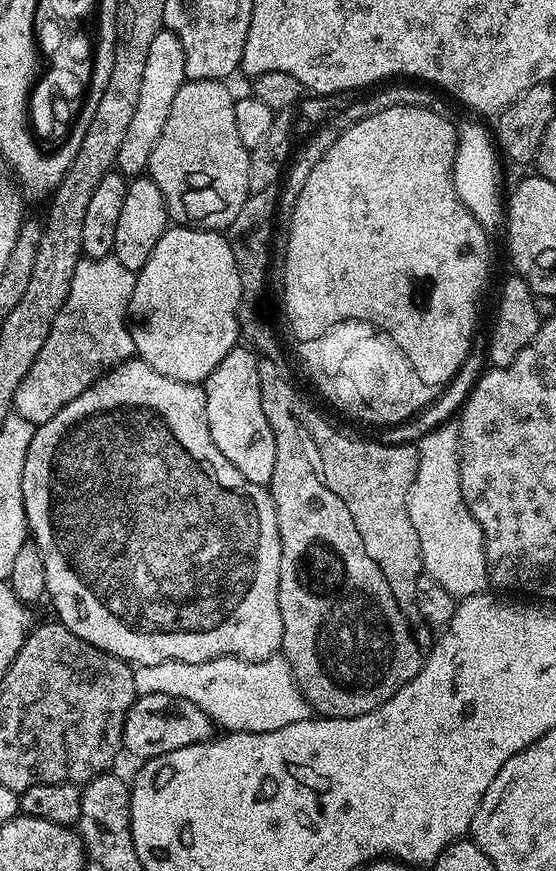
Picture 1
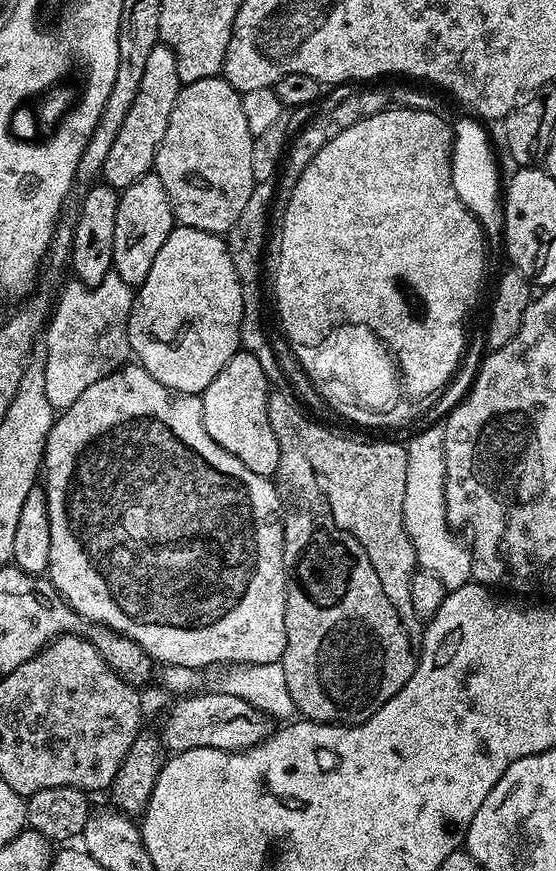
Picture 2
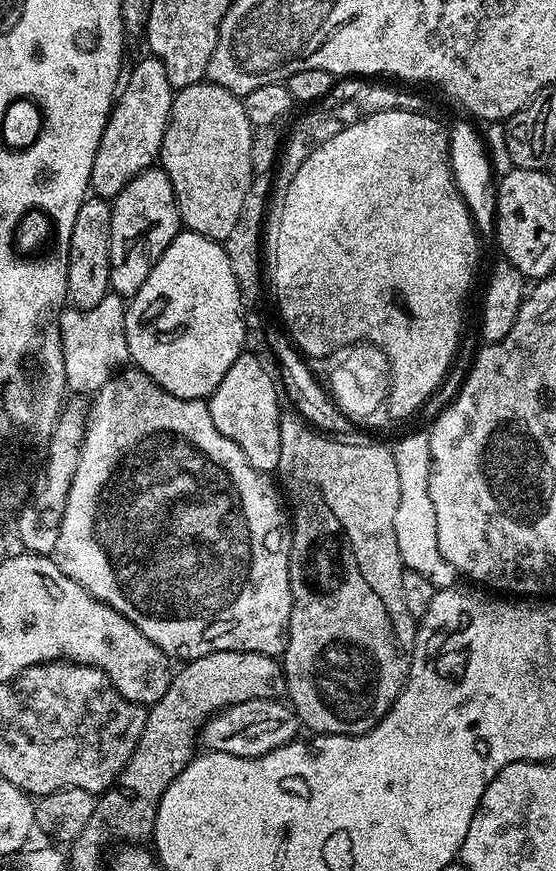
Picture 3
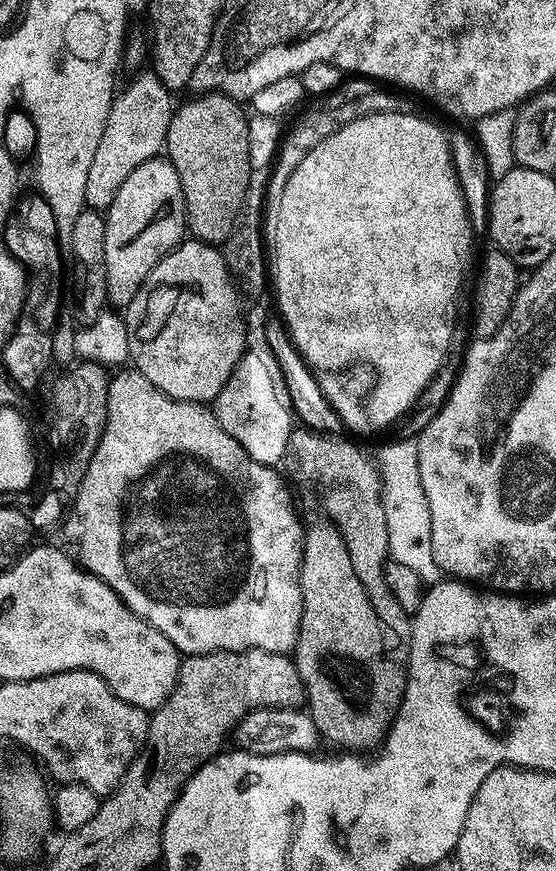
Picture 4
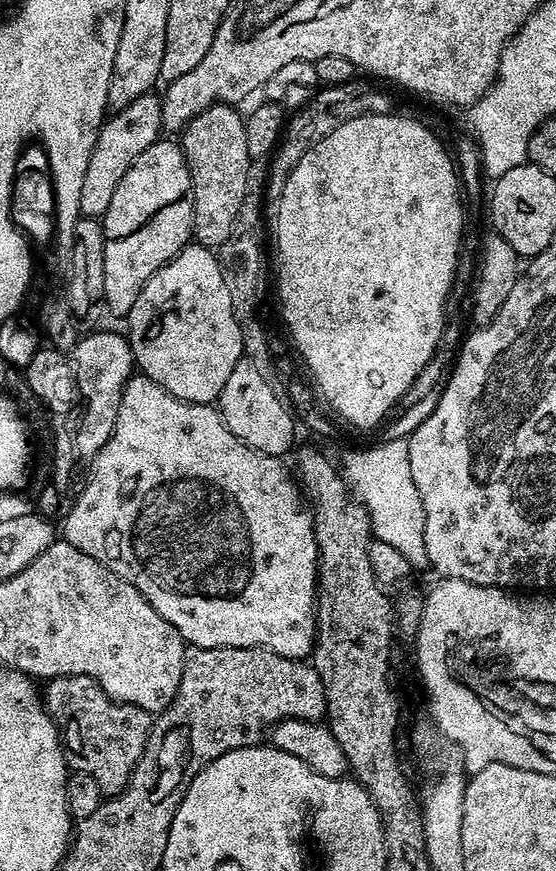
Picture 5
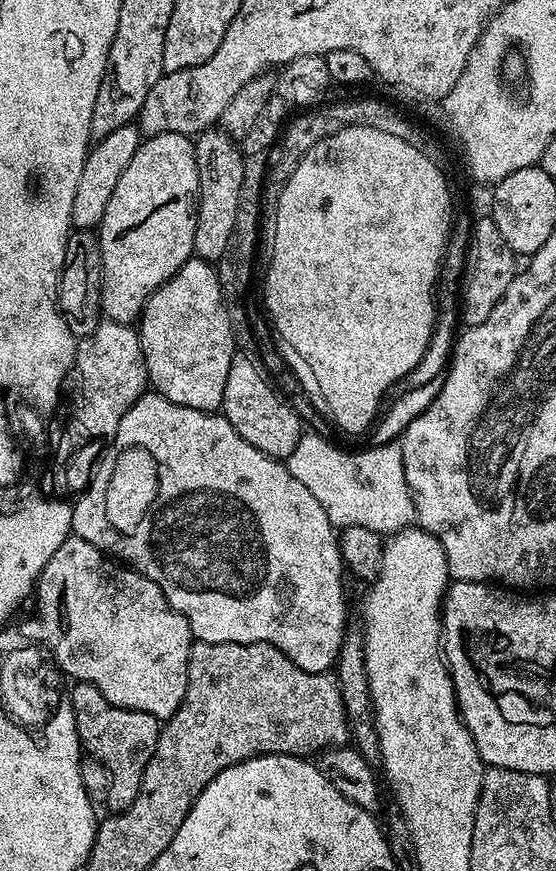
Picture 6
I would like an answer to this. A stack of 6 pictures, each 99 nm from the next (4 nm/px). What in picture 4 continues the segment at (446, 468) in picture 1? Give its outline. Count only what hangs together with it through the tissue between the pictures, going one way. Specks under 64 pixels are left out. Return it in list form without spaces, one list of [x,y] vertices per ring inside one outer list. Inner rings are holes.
[[[399,438],[388,444],[377,456],[380,480],[380,501],[386,516],[388,531],[388,556],[402,562],[409,570],[414,570],[425,585],[440,583],[442,573],[434,558],[432,539],[430,538],[430,502],[426,502],[426,490],[422,490],[422,478],[418,474],[418,450],[416,440]]]

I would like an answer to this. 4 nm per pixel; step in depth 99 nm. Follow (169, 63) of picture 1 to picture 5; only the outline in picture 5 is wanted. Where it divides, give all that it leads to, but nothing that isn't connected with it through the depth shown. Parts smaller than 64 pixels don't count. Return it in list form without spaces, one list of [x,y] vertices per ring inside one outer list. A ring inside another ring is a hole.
[[[149,94],[136,98],[121,112],[112,112],[100,125],[96,133],[94,150],[90,154],[90,162],[86,162],[86,175],[82,177],[82,202],[80,215],[84,218],[102,218],[114,198],[114,190],[118,190],[118,182],[130,166],[134,166],[134,158],[146,150],[155,140],[162,136],[162,106],[160,96]]]

